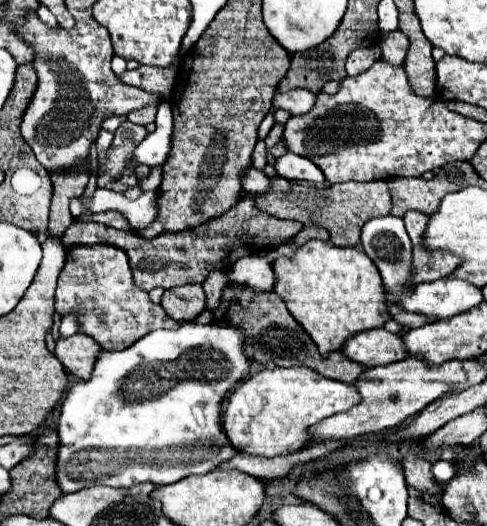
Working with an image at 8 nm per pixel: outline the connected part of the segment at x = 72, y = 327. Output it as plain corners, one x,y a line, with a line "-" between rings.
69,312
61,318
61,326
63,326
63,334
61,336
71,336
79,330
79,312

